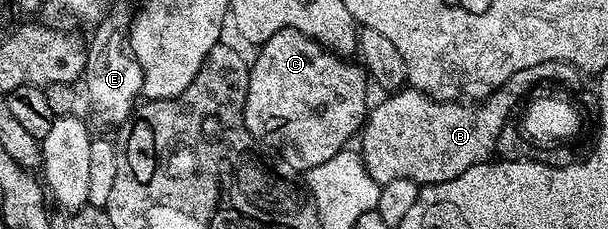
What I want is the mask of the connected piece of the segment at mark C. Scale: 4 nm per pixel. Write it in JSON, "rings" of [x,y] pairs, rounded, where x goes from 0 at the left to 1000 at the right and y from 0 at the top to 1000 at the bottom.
{"rings":[[[467,122],[452,148],[446,148],[446,166],[439,166],[436,188],[421,214],[423,249],[413,262],[410,301],[410,371],[406,376],[406,428],[403,432],[403,546],[410,572],[411,598],[418,616],[423,611],[429,629],[438,629],[442,646],[457,646],[462,681],[484,734],[490,760],[500,760],[510,734],[525,725],[525,707],[538,707],[538,690],[551,690],[551,672],[558,672],[572,629],[574,607],[586,598],[592,581],[604,502],[604,450],[600,454],[600,349],[604,354],[604,319],[592,275],[576,271],[572,258],[553,245],[548,227],[531,192],[500,157],[492,131],[484,122]]]}

